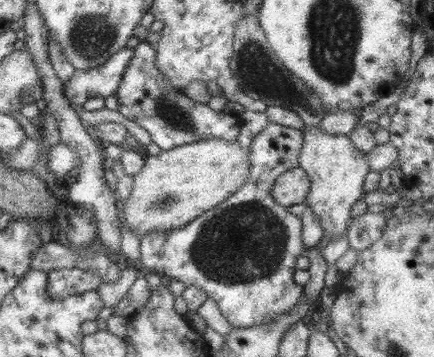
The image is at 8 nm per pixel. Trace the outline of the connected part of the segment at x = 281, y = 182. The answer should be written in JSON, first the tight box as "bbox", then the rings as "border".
{"bbox":[271,166,309,206],"border":[[[299,166],[285,170],[272,184],[271,197],[280,206],[292,206],[304,202],[309,194],[309,180]]]}

